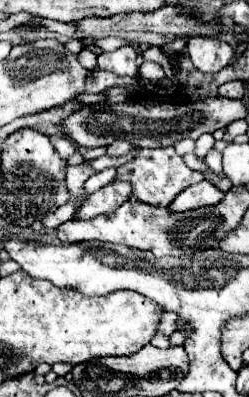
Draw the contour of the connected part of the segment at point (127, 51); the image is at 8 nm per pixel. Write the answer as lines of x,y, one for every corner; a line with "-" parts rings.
127,44
113,52
99,54
99,70
109,70
115,72
117,76
137,76
135,58
137,58
135,48

